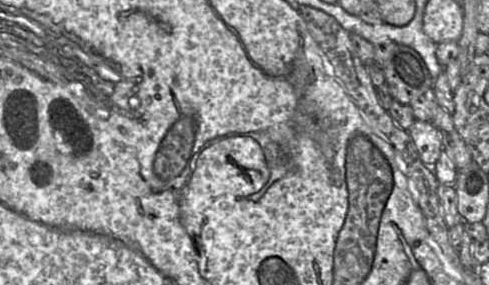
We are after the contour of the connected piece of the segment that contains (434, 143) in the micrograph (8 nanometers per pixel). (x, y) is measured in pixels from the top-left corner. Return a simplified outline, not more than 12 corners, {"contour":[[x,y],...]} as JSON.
{"contour":[[415,120],[409,134],[422,162],[433,166],[442,152],[432,122]]}

